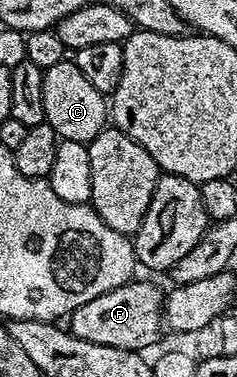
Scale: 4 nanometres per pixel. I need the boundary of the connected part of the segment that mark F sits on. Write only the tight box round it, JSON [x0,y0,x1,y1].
[67,280,165,351]

